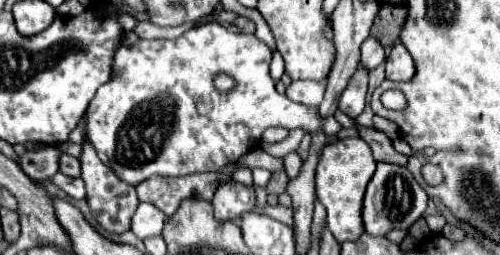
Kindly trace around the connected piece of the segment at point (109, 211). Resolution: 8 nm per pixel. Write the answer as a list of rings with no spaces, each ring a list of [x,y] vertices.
[[[89,141],[83,143],[83,153],[79,155],[79,161],[81,161],[81,179],[85,181],[85,187],[87,187],[87,201],[89,201],[91,211],[95,211],[97,221],[107,231],[113,231],[113,233],[127,231],[131,227],[133,211],[139,205],[135,187],[129,187],[127,183],[123,183],[121,179],[117,179],[117,175],[109,167],[103,165]]]

